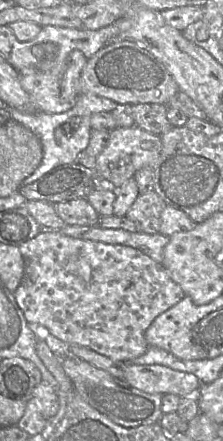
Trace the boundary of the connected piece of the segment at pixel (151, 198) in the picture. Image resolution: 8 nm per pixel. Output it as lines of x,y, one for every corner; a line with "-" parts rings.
152,190
139,194
125,216
138,226
138,232
153,235
160,231
161,213
166,206
165,201

